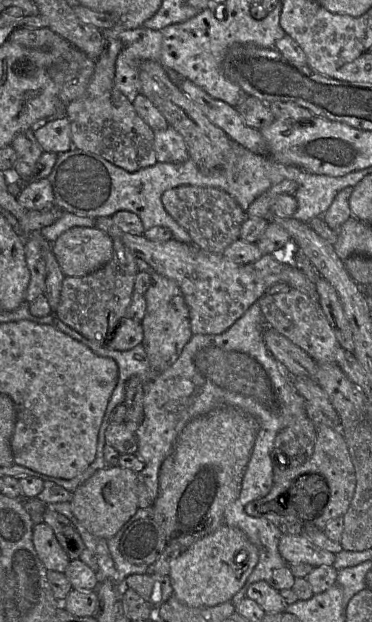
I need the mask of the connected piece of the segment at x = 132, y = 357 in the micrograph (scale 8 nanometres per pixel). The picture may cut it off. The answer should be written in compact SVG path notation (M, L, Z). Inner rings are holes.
M258 302L251 305L250 308L225 332L217 335L193 335L184 346L178 359L158 374L152 372L146 351L142 344L137 345L131 350L118 351L111 349L107 343L98 344L87 339L79 332L64 324L53 313L44 317L34 318L34 320L39 324L52 325L59 331L84 344L98 356L107 357L116 362L118 366L118 383L112 392L105 413L110 412L109 415L111 415L117 405L124 403L125 385L129 378L135 376L141 381L143 389L144 418L138 432L137 455L144 462L144 468L139 475L141 481L144 482L148 489L152 505L158 496L160 467L163 461L172 452L181 431L190 421L221 407L232 407L254 417L259 424L259 430L242 479L240 495L225 509L225 524L231 527L239 528L246 534L248 539L256 546L259 559L255 568L246 580L245 585L232 597L230 602L234 605L238 604L243 598L247 598L246 590L252 583L263 580L266 581L276 569L284 568L286 566L286 562L281 557L278 550L278 543L283 534L282 531L265 518L247 514L245 507L248 503L260 499L270 492L273 486L273 470L275 465L274 441L279 432L281 432L290 423L290 421L292 421L293 417L297 414L306 413L315 425L325 425L333 429L340 429L340 421L337 427L332 427L332 421L329 418L327 418L318 408L310 404L306 404L304 399L296 392L290 381L290 376L285 373L283 368L273 358L265 345L263 333L267 326Z

